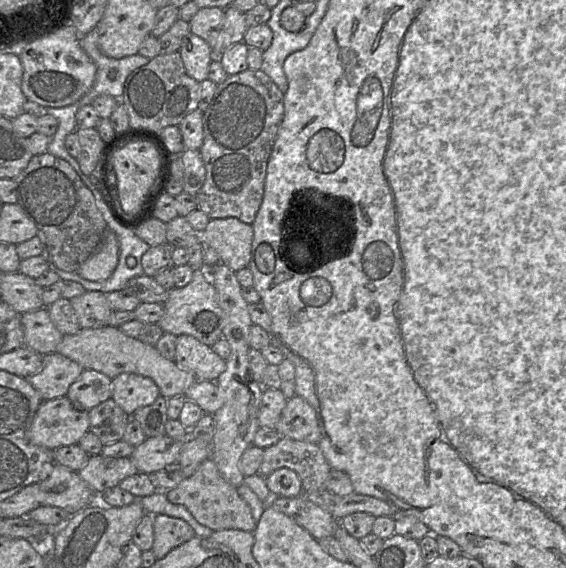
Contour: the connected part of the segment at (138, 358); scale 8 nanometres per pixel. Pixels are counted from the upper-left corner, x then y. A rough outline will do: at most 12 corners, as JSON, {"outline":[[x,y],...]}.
{"outline":[[118,327],[63,336],[56,352],[110,379],[152,379],[165,398],[196,378]]}

